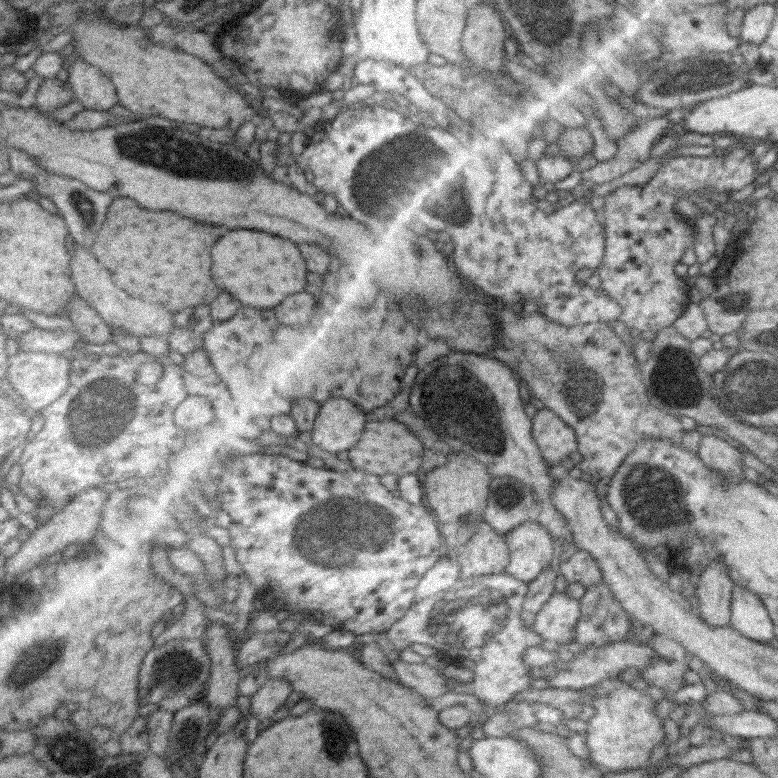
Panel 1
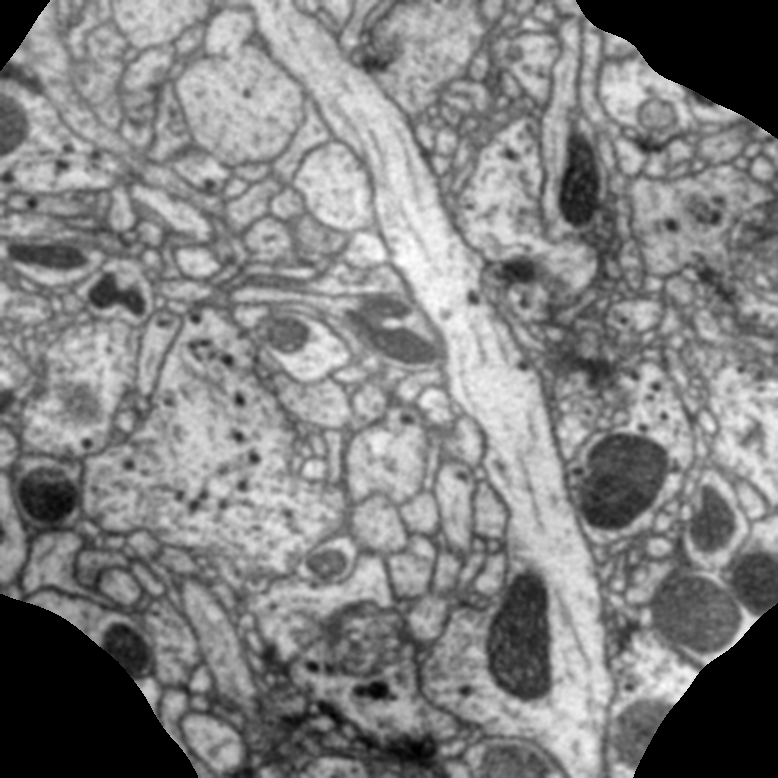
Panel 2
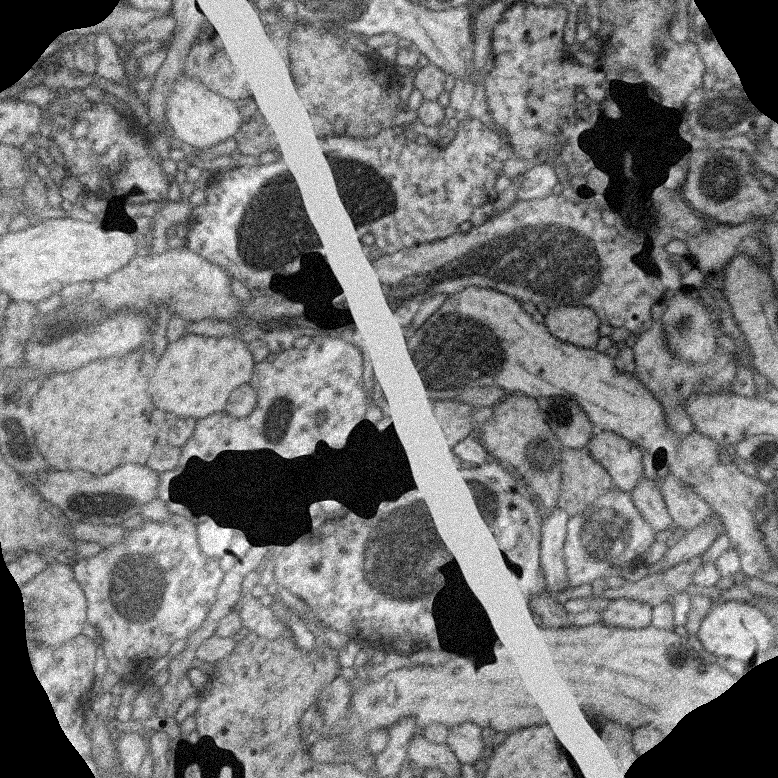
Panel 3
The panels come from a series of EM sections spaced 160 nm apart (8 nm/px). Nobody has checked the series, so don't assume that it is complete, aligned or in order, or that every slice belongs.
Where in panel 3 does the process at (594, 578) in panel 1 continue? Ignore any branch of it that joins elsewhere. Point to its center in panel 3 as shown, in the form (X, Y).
(672, 379)

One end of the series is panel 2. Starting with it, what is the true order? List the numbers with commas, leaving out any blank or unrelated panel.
2, 1, 3

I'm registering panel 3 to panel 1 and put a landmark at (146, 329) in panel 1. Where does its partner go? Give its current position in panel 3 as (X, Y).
(114, 497)

